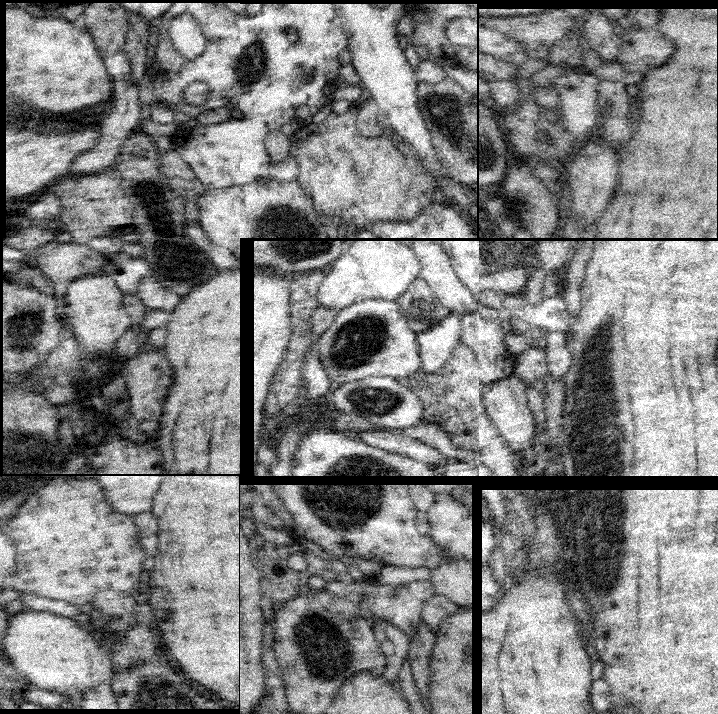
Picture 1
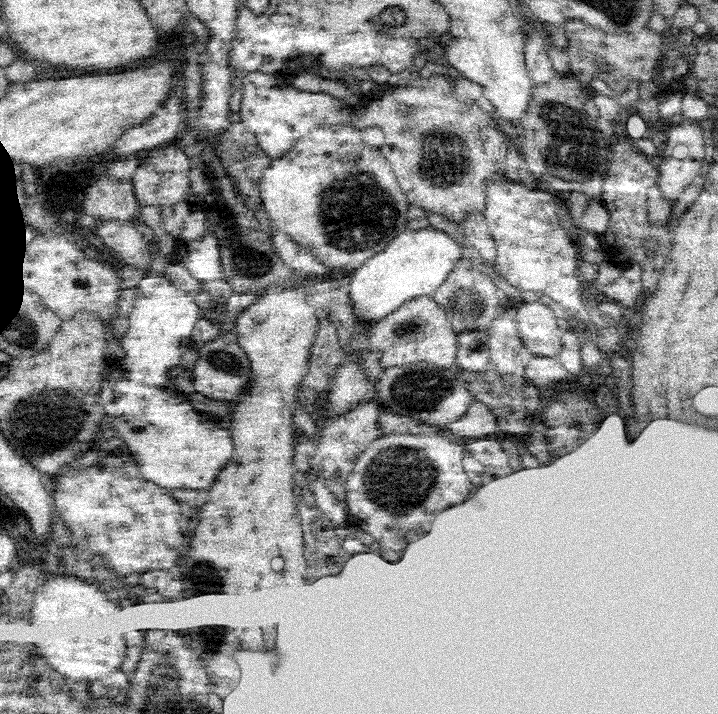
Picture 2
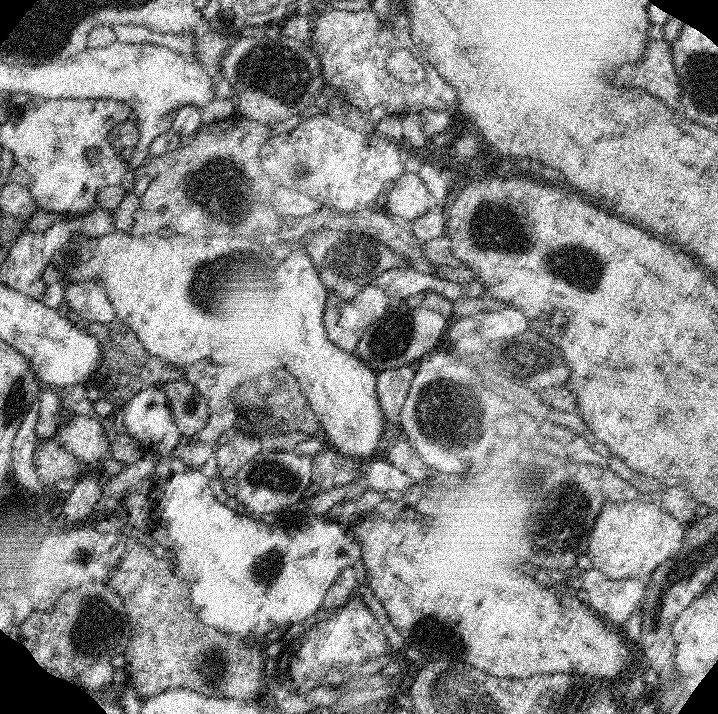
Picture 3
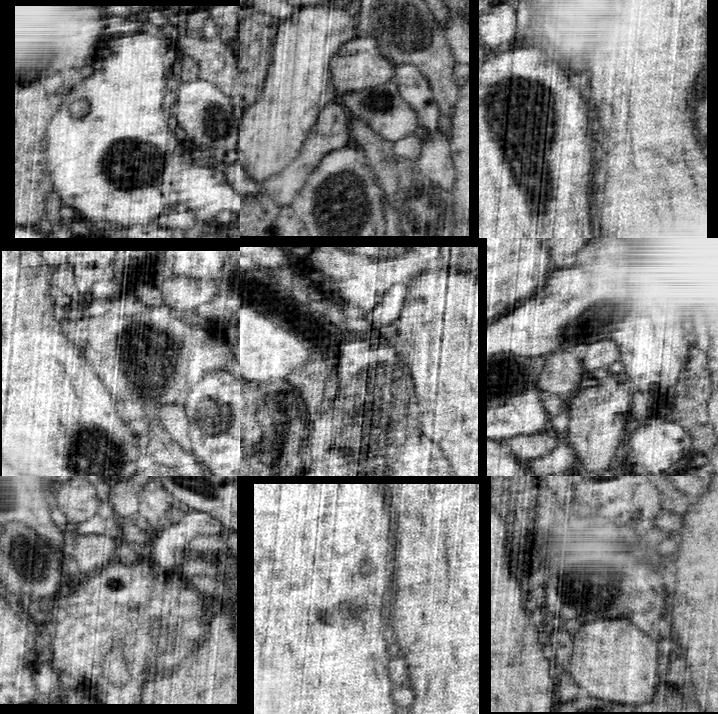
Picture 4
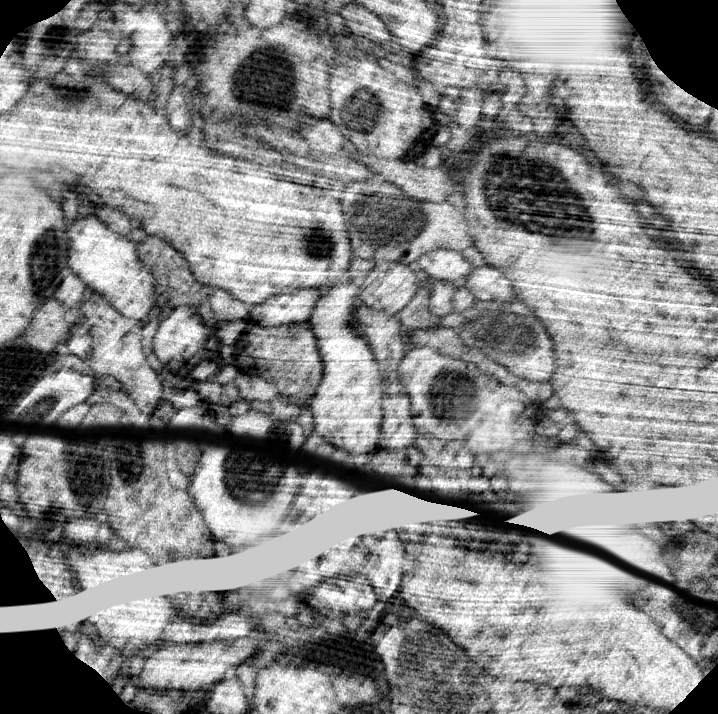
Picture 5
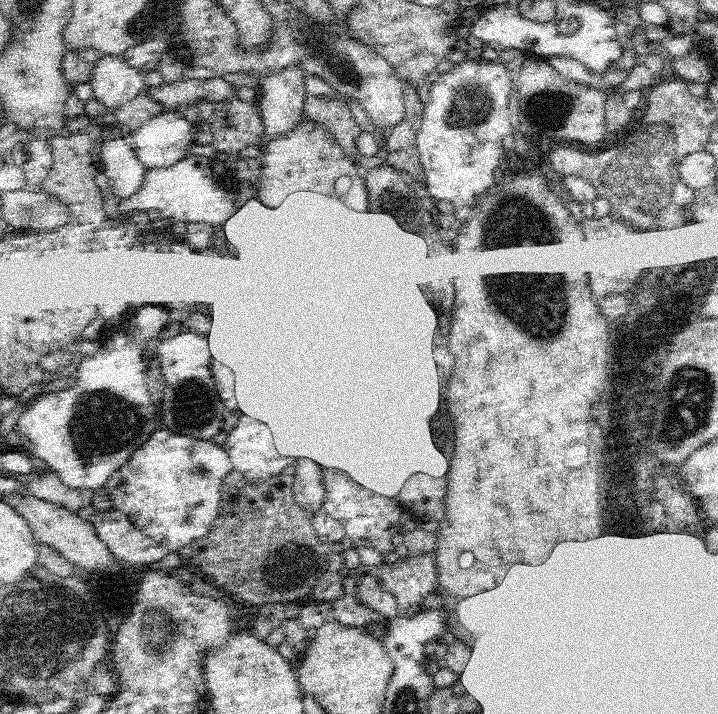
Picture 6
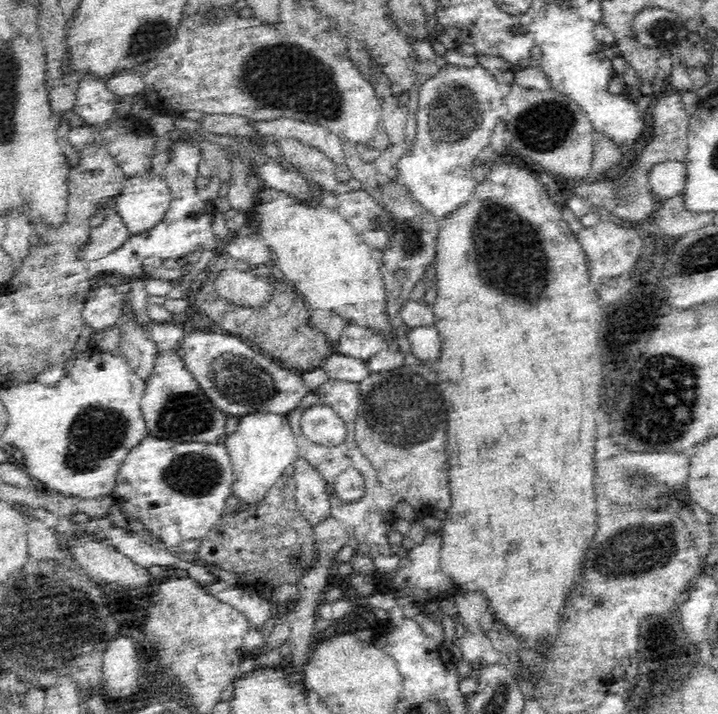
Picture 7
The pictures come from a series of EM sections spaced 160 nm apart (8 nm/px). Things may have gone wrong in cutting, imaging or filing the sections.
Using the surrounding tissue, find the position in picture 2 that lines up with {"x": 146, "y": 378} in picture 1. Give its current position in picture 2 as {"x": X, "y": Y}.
{"x": 204, "y": 365}

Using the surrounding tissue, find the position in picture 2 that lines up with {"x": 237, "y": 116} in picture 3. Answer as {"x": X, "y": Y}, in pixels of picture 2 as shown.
{"x": 510, "y": 125}

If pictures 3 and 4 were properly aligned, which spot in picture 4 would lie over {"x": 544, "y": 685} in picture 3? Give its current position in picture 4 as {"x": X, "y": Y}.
{"x": 438, "y": 457}

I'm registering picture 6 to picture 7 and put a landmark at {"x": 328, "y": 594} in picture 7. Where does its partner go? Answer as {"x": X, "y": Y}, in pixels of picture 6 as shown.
{"x": 323, "y": 593}

